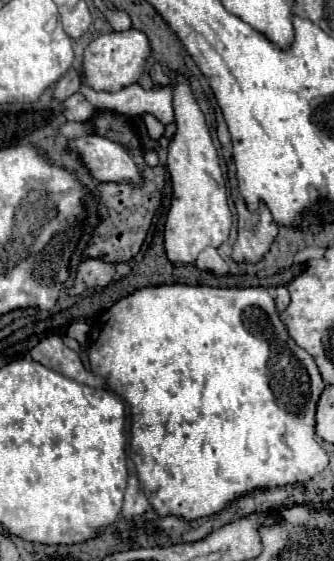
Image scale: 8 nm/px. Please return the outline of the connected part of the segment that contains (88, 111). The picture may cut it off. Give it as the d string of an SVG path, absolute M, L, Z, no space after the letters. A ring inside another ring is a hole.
M75 92L73 96L69 96L65 100L65 116L71 122L85 122L85 120L93 118L95 112L97 112L97 108L91 106L81 92Z

